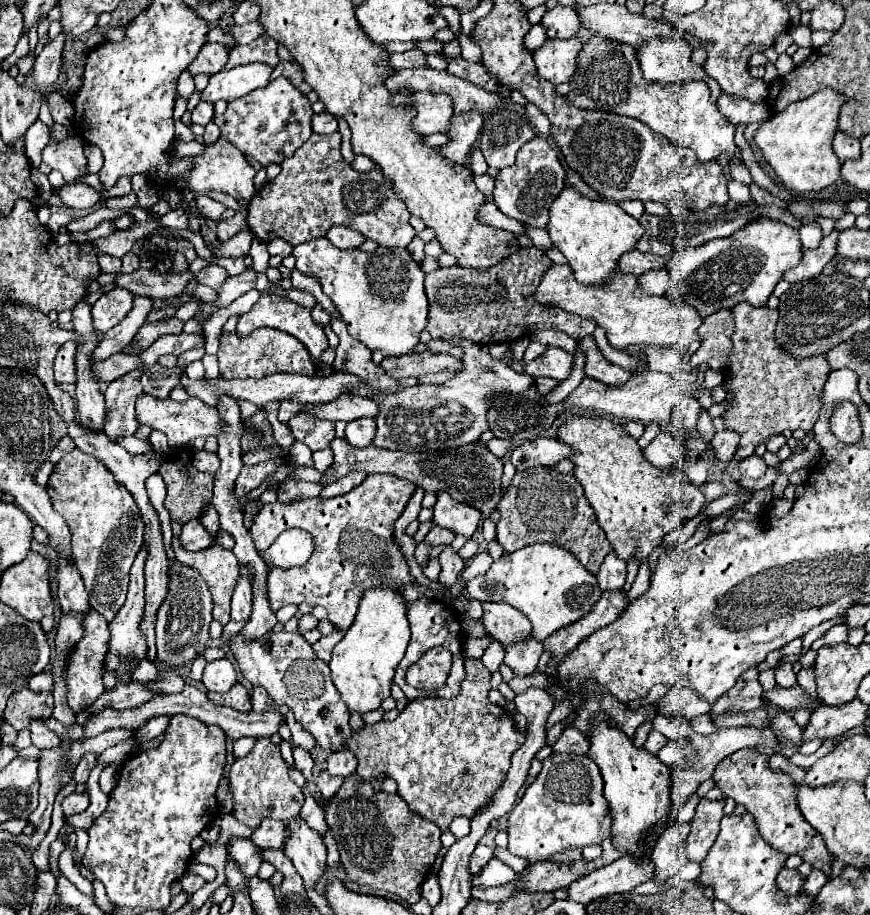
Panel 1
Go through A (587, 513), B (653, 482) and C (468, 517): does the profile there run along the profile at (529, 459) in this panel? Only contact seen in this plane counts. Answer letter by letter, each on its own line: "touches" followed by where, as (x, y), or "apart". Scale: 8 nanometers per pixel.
A: touches (534, 466)
B: touches (567, 445)
C: apart

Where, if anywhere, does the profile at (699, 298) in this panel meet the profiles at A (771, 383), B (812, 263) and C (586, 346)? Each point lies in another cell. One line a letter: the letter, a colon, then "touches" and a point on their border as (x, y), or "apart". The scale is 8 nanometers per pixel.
A: touches (749, 303)
B: touches (797, 263)
C: apart

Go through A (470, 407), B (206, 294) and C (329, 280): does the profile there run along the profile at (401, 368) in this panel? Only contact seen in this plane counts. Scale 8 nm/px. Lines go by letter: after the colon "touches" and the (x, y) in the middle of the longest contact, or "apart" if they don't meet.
A: touches (388, 375)
B: apart
C: touches (399, 356)

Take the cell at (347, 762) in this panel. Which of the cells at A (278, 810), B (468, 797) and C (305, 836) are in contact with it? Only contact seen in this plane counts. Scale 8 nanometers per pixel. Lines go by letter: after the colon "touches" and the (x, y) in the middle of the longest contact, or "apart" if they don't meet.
A: apart
B: touches (355, 757)
C: apart

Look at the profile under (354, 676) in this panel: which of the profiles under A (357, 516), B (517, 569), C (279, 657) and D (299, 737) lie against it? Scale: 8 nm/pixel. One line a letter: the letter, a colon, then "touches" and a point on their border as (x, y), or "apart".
A: touches (361, 598)
B: apart
C: touches (337, 690)
D: apart

